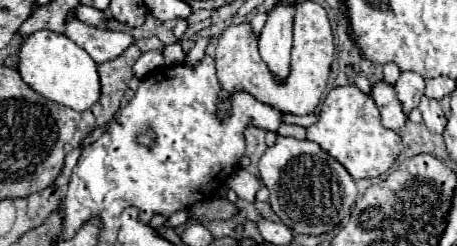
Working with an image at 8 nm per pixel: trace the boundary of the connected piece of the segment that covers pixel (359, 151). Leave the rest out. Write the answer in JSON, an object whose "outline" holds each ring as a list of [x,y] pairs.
{"outline":[[[339,86],[327,94],[321,104],[319,122],[307,128],[307,138],[317,142],[325,152],[341,162],[355,180],[381,176],[391,168],[403,150],[401,136],[381,124],[373,98],[363,94],[357,86]]]}

